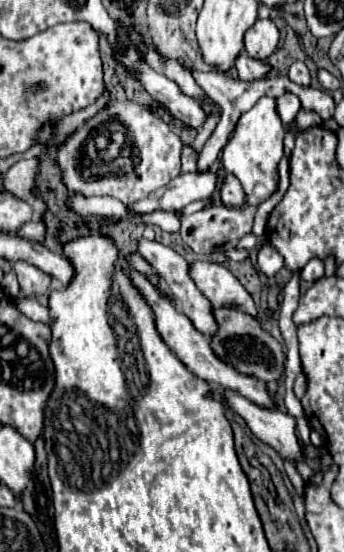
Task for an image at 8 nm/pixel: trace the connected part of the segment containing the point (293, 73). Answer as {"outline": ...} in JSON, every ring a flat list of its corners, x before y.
{"outline":[[298,60,298,62,294,62,294,64,290,66,288,78,290,78,292,82,300,84,300,86,310,86,310,72,308,72,306,64,304,64,304,62,300,62,300,60]]}

